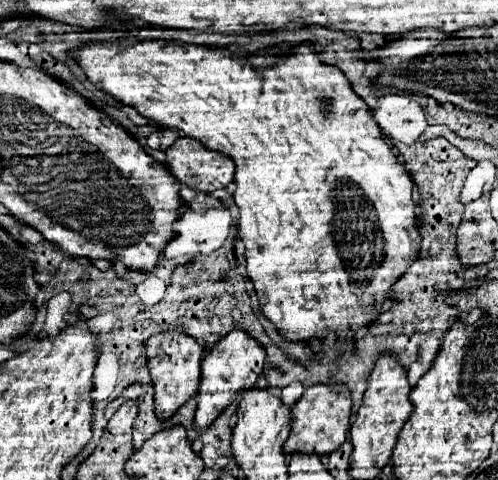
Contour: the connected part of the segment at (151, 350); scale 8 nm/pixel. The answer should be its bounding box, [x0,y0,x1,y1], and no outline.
[147,328,203,418]

